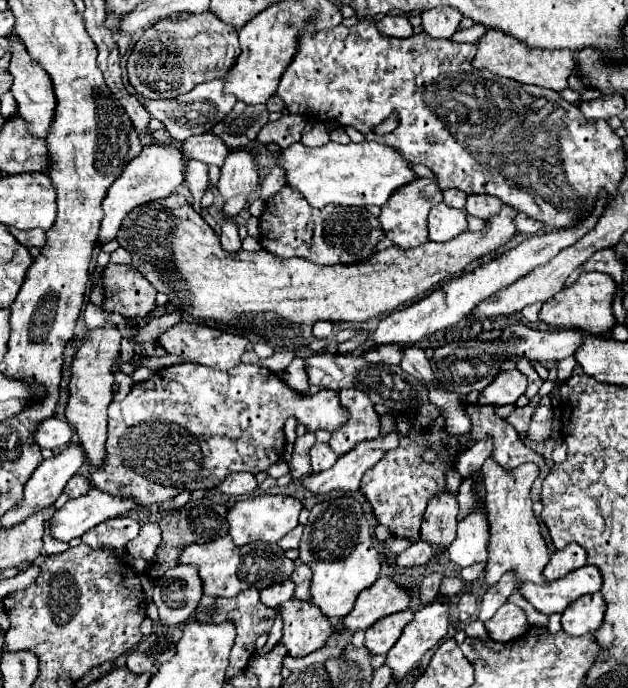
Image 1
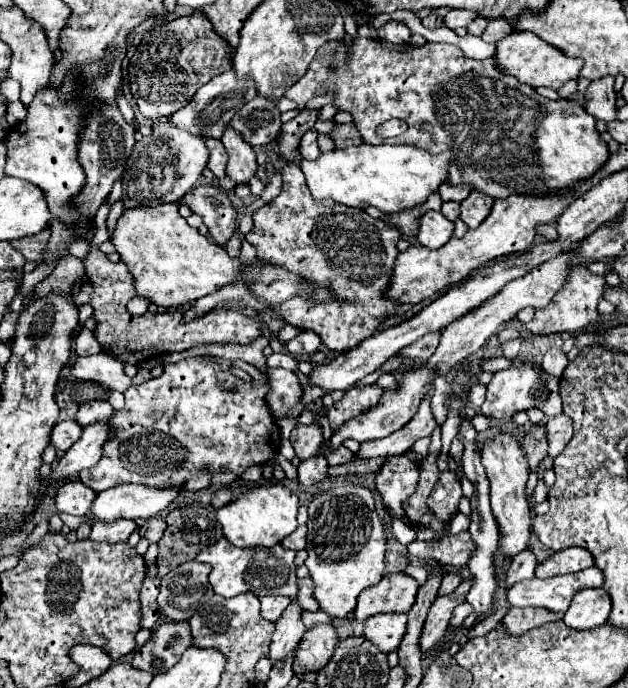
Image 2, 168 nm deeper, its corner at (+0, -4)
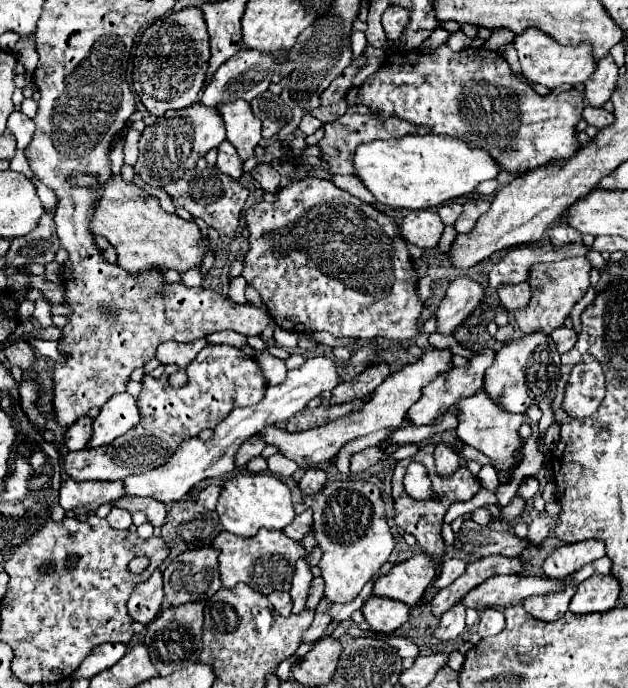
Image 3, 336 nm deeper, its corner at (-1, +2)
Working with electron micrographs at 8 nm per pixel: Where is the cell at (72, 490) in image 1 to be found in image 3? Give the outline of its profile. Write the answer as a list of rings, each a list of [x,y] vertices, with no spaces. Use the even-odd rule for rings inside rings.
[[[65,479],[59,491],[59,503],[67,511],[75,511],[77,507],[83,507],[93,513],[103,503],[109,503],[121,497],[123,497],[123,481],[91,483],[91,481]]]

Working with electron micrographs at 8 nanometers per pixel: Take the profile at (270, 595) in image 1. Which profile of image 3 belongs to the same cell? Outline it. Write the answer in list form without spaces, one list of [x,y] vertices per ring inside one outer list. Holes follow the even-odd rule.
[[[275,591],[275,593],[271,593],[267,599],[269,599],[269,603],[273,605],[273,609],[275,609],[279,615],[283,615],[283,617],[291,615],[291,595],[289,595],[289,593],[285,593],[285,591]]]

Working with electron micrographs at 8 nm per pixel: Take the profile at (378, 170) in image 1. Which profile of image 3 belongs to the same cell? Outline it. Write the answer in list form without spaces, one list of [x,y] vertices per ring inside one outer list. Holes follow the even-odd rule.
[[[405,135],[401,139],[371,141],[355,151],[355,175],[375,199],[395,209],[431,209],[469,195],[481,181],[495,179],[501,167],[483,149],[471,149],[451,135]]]

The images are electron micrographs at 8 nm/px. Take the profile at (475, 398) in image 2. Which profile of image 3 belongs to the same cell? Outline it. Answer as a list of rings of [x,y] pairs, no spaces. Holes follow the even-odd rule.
[[[481,349],[477,351],[471,359],[467,367],[453,367],[453,371],[445,371],[443,375],[437,375],[427,387],[423,387],[423,395],[419,399],[419,403],[415,403],[409,411],[409,423],[411,425],[431,425],[439,411],[445,411],[447,407],[455,405],[457,401],[475,395],[477,391],[483,389],[483,373],[489,365],[493,365],[495,361],[495,351],[493,349]]]

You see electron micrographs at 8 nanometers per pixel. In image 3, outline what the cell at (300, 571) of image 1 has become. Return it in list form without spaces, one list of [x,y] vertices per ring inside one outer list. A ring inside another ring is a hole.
[[[315,577],[311,583],[309,597],[307,597],[307,609],[315,609],[321,597],[323,597],[323,577]]]

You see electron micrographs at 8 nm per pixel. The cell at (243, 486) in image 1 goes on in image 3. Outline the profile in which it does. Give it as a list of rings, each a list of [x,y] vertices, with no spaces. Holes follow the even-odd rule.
[[[209,485],[209,487],[205,487],[205,489],[199,493],[197,503],[203,505],[203,507],[207,507],[207,509],[215,509],[217,499],[219,499],[219,493],[221,493],[221,487],[217,487],[217,485]]]

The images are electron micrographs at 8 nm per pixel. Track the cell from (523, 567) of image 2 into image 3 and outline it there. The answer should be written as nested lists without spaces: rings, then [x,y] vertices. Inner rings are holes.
[[[551,501],[551,503],[547,503],[545,513],[541,513],[539,517],[535,517],[535,519],[531,521],[527,539],[529,539],[533,545],[541,545],[543,539],[547,539],[547,537],[551,535],[551,529],[553,529],[553,525],[555,525],[555,519],[559,517],[559,511],[561,511],[559,503],[557,503],[557,501]]]

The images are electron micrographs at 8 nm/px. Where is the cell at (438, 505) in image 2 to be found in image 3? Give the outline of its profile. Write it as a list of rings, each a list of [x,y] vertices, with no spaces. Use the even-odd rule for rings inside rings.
[[[439,443],[435,445],[435,465],[437,465],[437,471],[439,475],[451,475],[453,471],[459,469],[461,465],[461,459],[459,455],[455,453],[453,447],[449,447],[447,443]]]

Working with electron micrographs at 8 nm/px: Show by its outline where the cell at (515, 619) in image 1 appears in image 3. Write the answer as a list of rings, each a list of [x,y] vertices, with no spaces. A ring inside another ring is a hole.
[[[567,581],[559,591],[547,593],[547,595],[535,595],[531,599],[525,599],[525,611],[531,613],[535,619],[541,621],[557,621],[565,615],[571,597],[575,595],[577,585],[573,581]]]

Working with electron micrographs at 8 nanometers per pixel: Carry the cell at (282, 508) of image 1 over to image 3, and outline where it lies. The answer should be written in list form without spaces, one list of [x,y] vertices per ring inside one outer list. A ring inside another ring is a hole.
[[[239,473],[233,479],[225,481],[215,511],[225,531],[235,533],[239,537],[253,537],[261,527],[269,531],[283,529],[295,517],[289,487],[273,475],[261,475],[261,473]]]

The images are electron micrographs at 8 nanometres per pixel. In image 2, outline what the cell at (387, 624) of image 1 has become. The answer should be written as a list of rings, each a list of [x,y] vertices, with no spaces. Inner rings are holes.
[[[386,613],[374,615],[364,621],[364,637],[374,643],[382,653],[396,651],[406,633],[406,615]]]

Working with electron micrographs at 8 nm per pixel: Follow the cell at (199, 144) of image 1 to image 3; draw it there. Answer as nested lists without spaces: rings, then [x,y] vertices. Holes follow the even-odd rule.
[[[223,141],[223,143],[219,145],[217,167],[219,167],[225,175],[229,175],[229,177],[233,177],[233,179],[241,179],[241,177],[245,175],[245,171],[243,171],[243,159],[239,159],[235,147],[233,147],[229,141]]]

